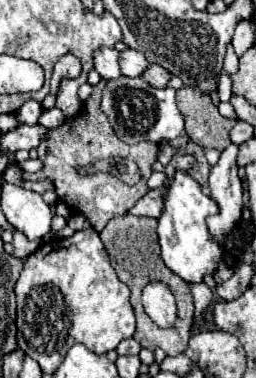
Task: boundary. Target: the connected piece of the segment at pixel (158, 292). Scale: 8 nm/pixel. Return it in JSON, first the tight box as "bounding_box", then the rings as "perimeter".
{"bounding_box":[142,282,176,328],"perimeter":[[[150,282],[142,290],[142,304],[154,324],[168,328],[176,320],[176,300],[164,282]]]}

